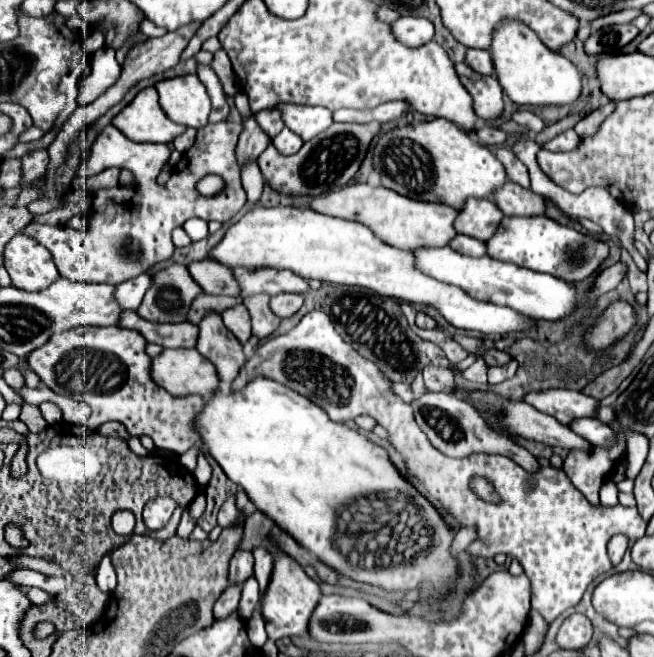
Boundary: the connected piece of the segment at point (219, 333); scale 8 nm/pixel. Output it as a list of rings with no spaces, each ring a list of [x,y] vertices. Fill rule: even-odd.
[[[208,314],[200,322],[200,338],[196,348],[216,366],[216,372],[224,382],[232,382],[246,362],[242,344],[232,332],[226,330],[220,314]]]

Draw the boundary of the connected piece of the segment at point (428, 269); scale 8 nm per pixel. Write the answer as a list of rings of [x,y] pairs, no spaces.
[[[420,246],[420,248],[412,250],[412,254],[414,254],[414,266],[420,272],[424,272],[426,276],[436,278],[446,284],[460,286],[466,294],[474,296],[476,300],[492,302],[498,306],[508,306],[534,320],[558,320],[558,318],[566,316],[576,304],[574,288],[568,282],[564,282],[556,276],[550,276],[550,274],[532,272],[532,270],[520,268],[516,264],[494,260],[490,256],[482,256],[482,258],[464,256],[460,252],[454,252],[448,246],[442,246],[442,248]]]

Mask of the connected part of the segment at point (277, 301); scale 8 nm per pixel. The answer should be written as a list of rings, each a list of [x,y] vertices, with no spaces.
[[[280,294],[280,296],[274,296],[274,298],[270,300],[270,310],[272,310],[276,316],[280,316],[280,318],[284,320],[284,318],[294,316],[294,314],[300,310],[302,302],[304,302],[304,296]]]

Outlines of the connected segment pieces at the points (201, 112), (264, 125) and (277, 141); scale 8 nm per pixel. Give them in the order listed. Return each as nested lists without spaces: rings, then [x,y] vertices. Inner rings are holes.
[[[196,74],[160,80],[154,88],[158,90],[158,104],[168,118],[192,128],[208,124],[210,96]]]
[[[260,110],[260,112],[254,114],[254,118],[256,118],[258,126],[260,126],[270,138],[274,138],[274,136],[284,128],[284,124],[282,124],[282,120],[280,120],[280,114],[278,114],[276,110]]]
[[[284,128],[284,130],[272,140],[272,144],[276,146],[276,150],[278,150],[280,154],[288,156],[288,154],[296,154],[296,152],[298,152],[298,148],[302,146],[302,140],[300,140],[292,130]]]

